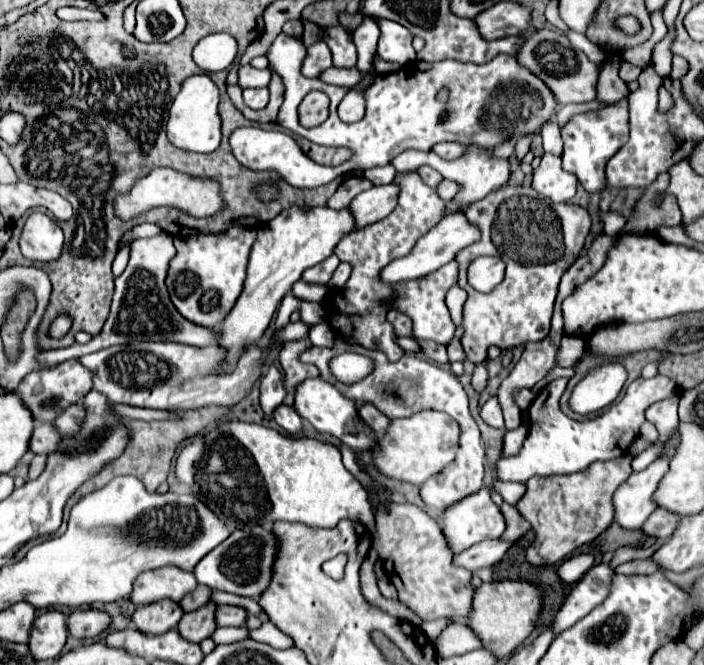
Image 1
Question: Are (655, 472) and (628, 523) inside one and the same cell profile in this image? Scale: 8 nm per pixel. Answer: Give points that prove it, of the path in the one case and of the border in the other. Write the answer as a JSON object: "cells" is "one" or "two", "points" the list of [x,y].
{"cells":"one","points":[[643,492]]}

